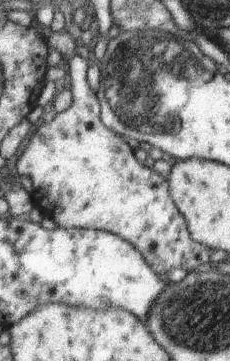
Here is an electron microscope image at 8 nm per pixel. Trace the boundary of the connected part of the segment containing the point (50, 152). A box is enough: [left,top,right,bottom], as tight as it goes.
[17,31,213,277]

